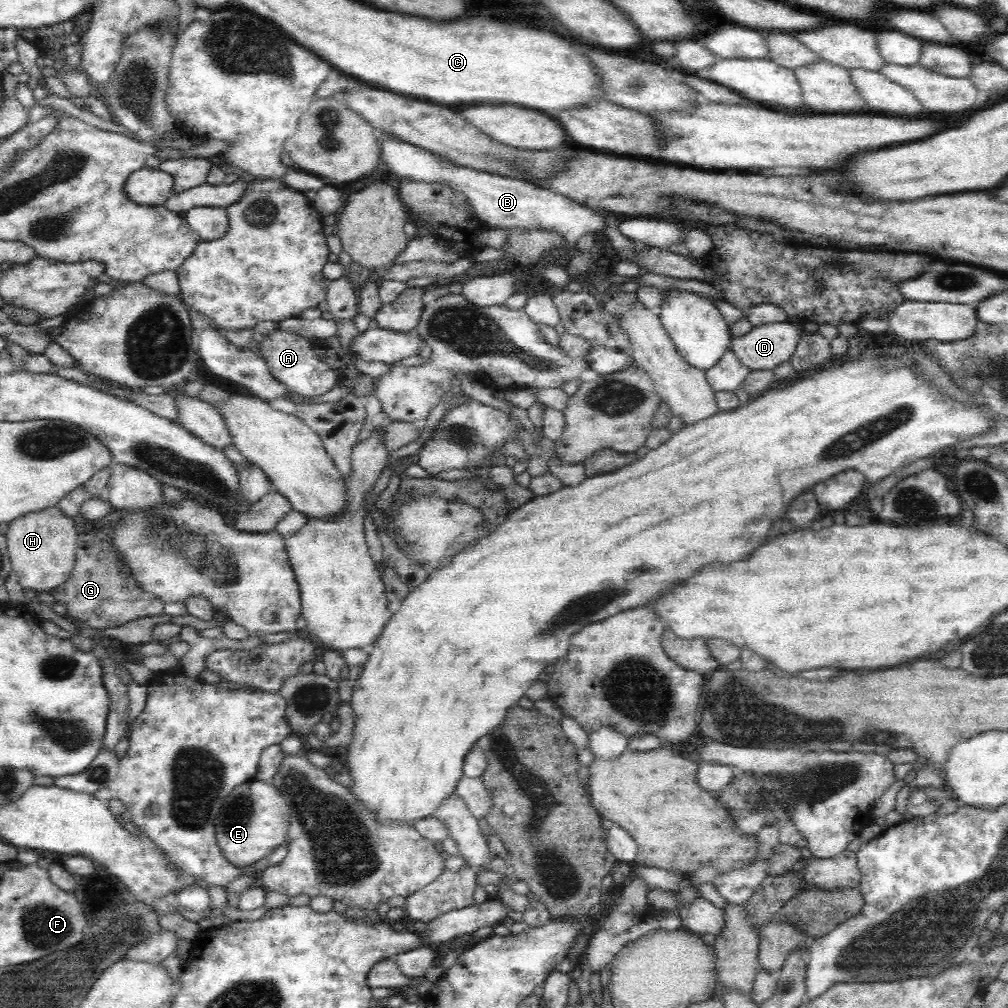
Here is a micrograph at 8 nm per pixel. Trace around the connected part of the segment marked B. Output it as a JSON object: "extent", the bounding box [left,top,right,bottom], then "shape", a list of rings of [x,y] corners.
{"extent":[376,131,606,242],"shape":[[[378,131],[376,134],[378,143],[380,143],[381,159],[390,174],[416,182],[444,183],[452,187],[471,203],[473,214],[480,221],[483,220],[492,227],[524,230],[546,229],[560,232],[568,242],[576,242],[580,236],[585,236],[590,232],[600,232],[606,228],[606,222],[600,214],[569,201],[562,195],[536,187],[532,183],[526,183],[520,178],[508,178],[455,164],[432,151],[394,138],[386,132]]]}

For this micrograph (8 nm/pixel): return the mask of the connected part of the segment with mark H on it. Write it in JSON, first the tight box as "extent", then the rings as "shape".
{"extent":[5,506,79,594],"shape":[[[54,506],[42,512],[26,514],[9,523],[5,537],[11,560],[11,572],[24,590],[28,588],[36,594],[50,593],[68,580],[75,565],[79,537],[72,519],[65,517],[59,508]]]}

